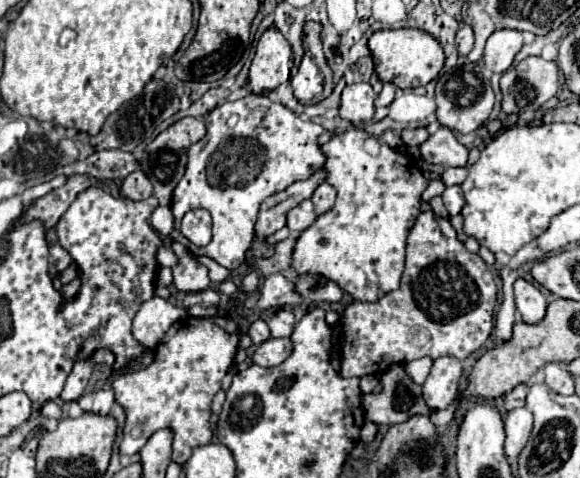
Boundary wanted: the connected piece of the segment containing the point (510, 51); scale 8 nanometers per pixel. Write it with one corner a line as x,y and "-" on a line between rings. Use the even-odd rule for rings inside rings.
496,30
484,48
484,64
492,72
506,72
512,66
514,56
522,48
522,32

